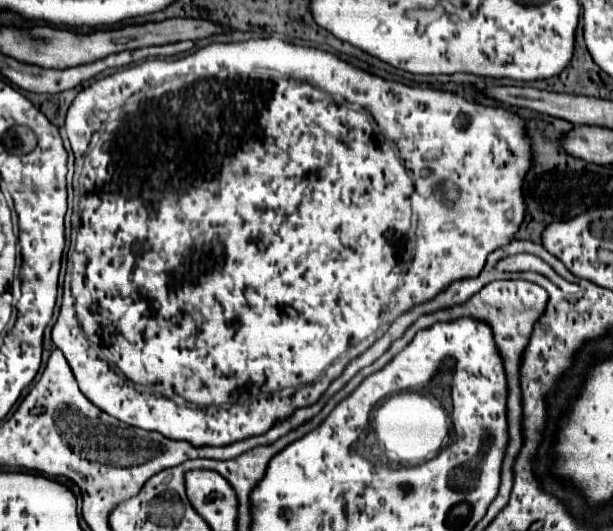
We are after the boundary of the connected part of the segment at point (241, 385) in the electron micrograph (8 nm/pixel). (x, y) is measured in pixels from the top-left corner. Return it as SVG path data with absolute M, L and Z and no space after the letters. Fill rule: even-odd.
M278 38L213 42L182 58L151 59L102 78L84 88L66 114L66 132L76 159L85 155L92 134L100 126L100 138L92 152L86 154L80 174L84 198L80 200L82 222L72 254L72 288L70 264L64 280L60 316L52 328L51 338L64 352L80 390L92 404L120 422L162 432L172 440L188 440L194 446L226 446L254 434L264 434L276 420L290 416L300 406L314 404L330 382L342 374L348 360L366 352L398 314L434 298L454 280L478 276L486 256L514 238L524 216L522 178L530 169L532 153L521 116L504 108L480 106L450 92L432 90L428 84L423 88L410 88L400 82L388 82L322 50L288 44ZM336 94L342 98L338 100ZM286 128L294 128L294 136L286 136ZM447 180L455 180L454 190L448 186L448 192L454 194L440 194L438 190L432 194L436 186ZM417 182L428 184L426 190L420 190L424 196L428 194L428 198L424 208L413 207L417 202L414 200L410 210L410 194L414 188L417 191ZM176 396L182 396L186 402L178 402Z

